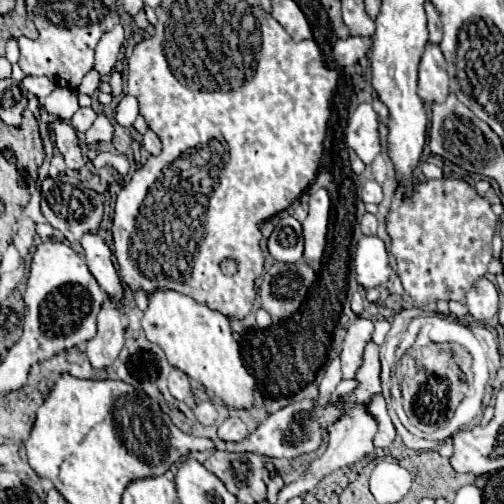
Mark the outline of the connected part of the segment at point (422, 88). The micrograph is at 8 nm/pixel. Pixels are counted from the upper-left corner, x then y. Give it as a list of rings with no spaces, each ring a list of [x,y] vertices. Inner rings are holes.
[[[428,43],[420,61],[420,77],[418,77],[418,95],[428,103],[444,103],[448,97],[448,73],[446,59],[438,45]]]

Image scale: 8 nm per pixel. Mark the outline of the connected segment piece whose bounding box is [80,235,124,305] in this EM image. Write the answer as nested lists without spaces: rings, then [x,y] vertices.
[[[84,235],[80,243],[84,247],[86,265],[92,271],[92,275],[96,277],[98,285],[104,289],[104,293],[112,301],[122,305],[124,303],[124,285],[114,267],[110,247],[104,243],[104,239],[100,235]]]

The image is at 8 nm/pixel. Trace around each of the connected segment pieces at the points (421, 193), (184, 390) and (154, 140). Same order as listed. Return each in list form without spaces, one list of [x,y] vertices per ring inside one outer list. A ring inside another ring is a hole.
[[[418,179],[408,197],[394,205],[386,215],[386,231],[390,235],[390,251],[398,265],[398,275],[404,291],[418,307],[426,307],[438,301],[462,301],[474,283],[488,273],[492,261],[492,237],[498,217],[492,213],[490,203],[476,193],[476,189],[464,179]]]
[[[174,369],[168,377],[168,389],[178,401],[188,401],[190,399],[190,377],[184,371]]]
[[[146,131],[144,133],[144,137],[142,137],[142,145],[144,145],[144,149],[148,151],[148,153],[152,153],[152,155],[160,155],[160,149],[162,149],[162,143],[160,143],[160,139],[158,139],[158,135],[154,133],[154,131]]]

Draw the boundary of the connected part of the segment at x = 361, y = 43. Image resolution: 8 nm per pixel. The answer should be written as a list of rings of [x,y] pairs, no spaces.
[[[348,37],[348,39],[338,39],[332,46],[332,54],[336,63],[342,67],[354,65],[362,59],[362,55],[368,53],[372,47],[370,37]]]

